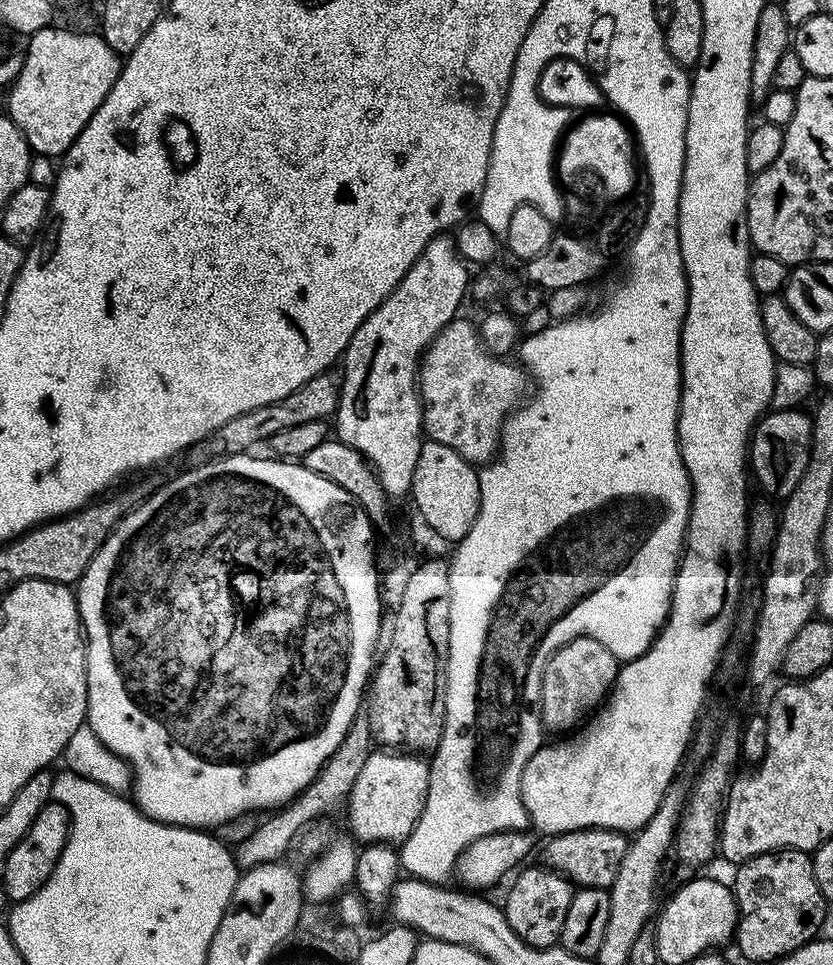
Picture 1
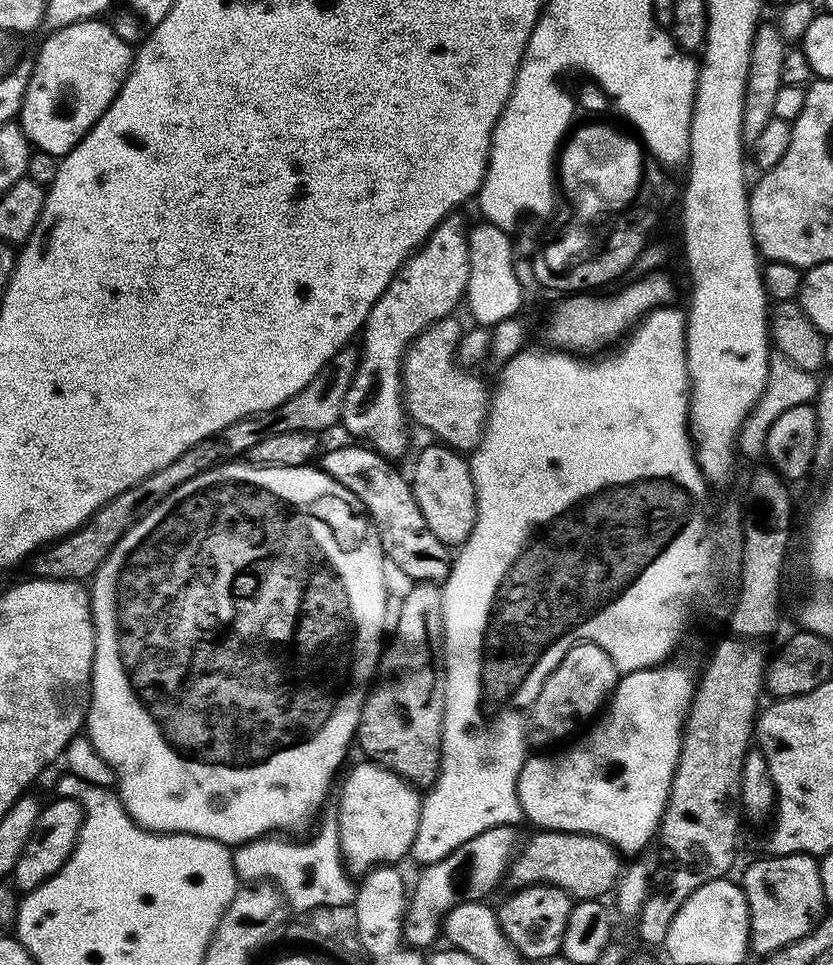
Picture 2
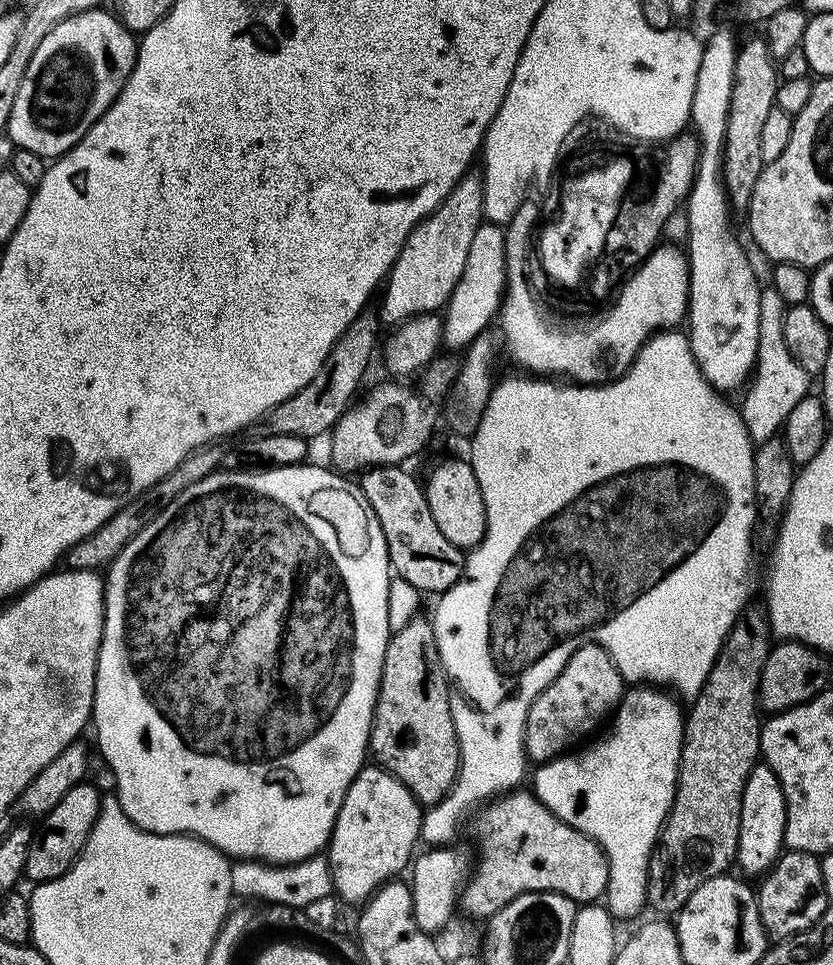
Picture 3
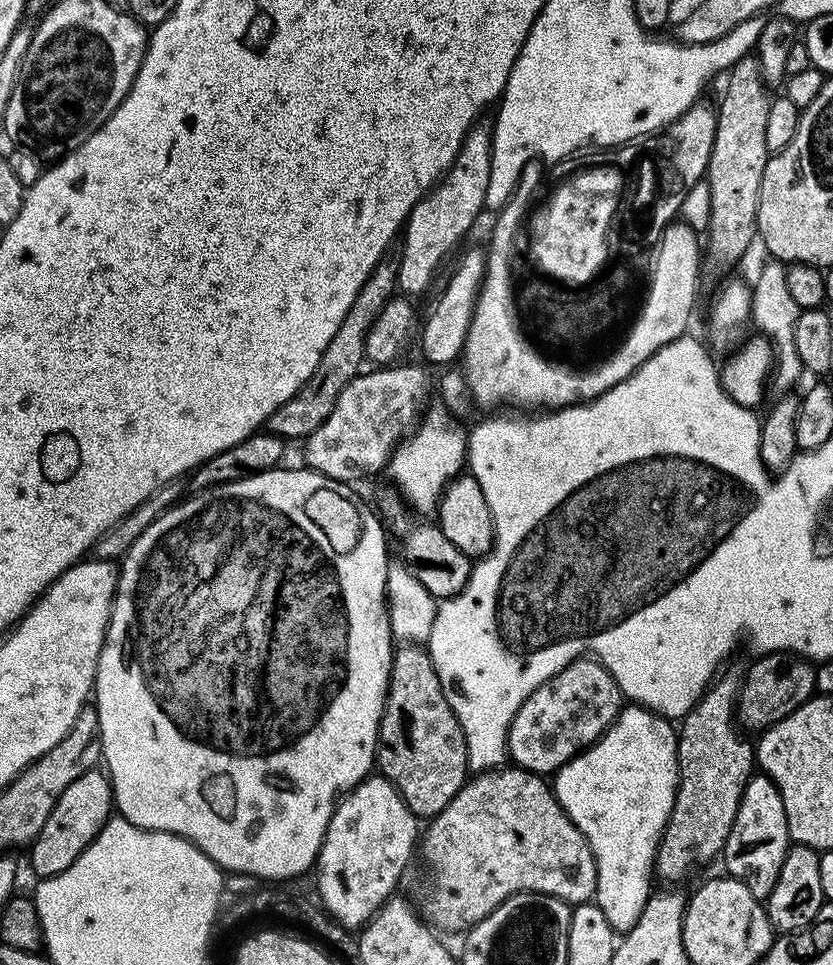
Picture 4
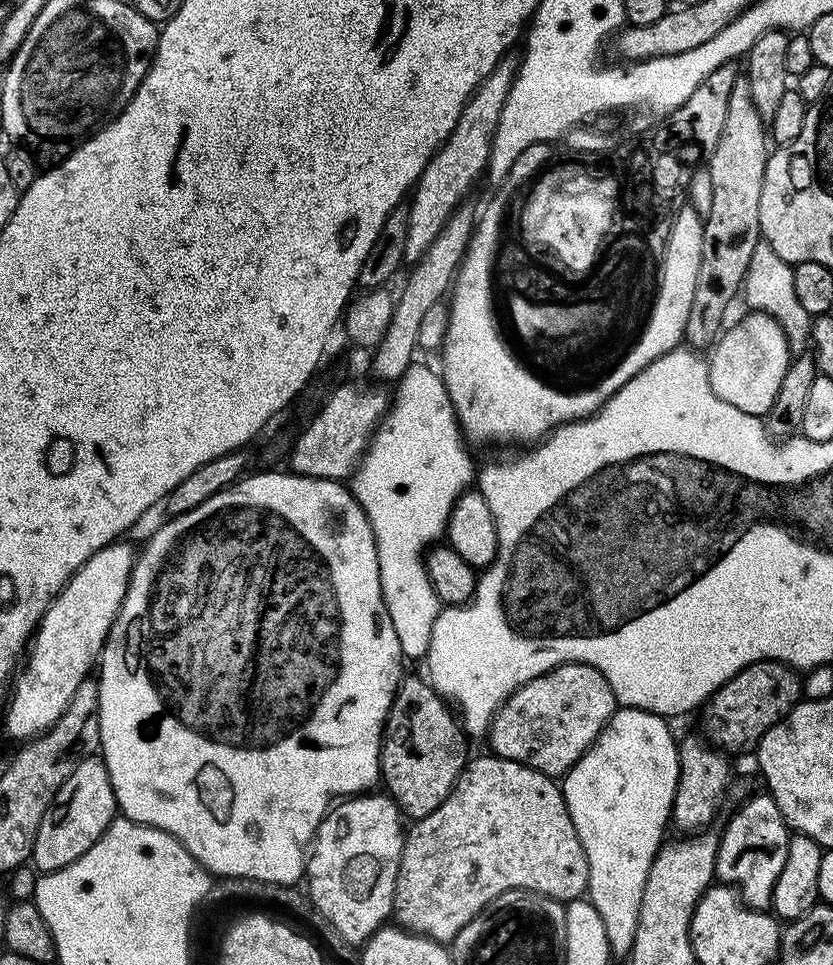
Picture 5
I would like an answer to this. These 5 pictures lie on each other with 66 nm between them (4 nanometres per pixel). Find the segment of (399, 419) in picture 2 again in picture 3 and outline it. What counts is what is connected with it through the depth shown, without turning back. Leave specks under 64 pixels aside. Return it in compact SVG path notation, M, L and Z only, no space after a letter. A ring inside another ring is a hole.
M465 174L454 186L454 190L450 190L447 198L429 216L420 221L416 229L406 238L398 258L392 263L392 268L386 277L386 287L383 289L384 305L378 308L379 319L385 325L388 323L388 326L395 326L409 316L420 316L423 312L435 313L443 309L451 298L451 292L465 269L470 242L473 241L475 231L484 220L484 182L479 175L472 175Z

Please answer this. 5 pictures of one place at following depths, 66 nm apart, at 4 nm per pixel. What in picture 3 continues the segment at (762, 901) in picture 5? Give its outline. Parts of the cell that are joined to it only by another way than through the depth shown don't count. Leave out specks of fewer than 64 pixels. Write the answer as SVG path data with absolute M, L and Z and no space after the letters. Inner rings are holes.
M758 762L750 770L750 778L746 778L746 790L742 794L742 814L738 830L738 850L735 863L750 875L759 877L780 859L784 843L784 827L786 826L786 802L784 791L778 782L778 774L770 765Z

